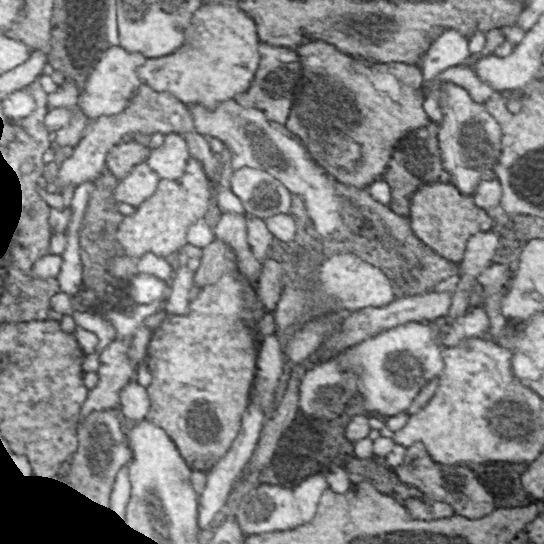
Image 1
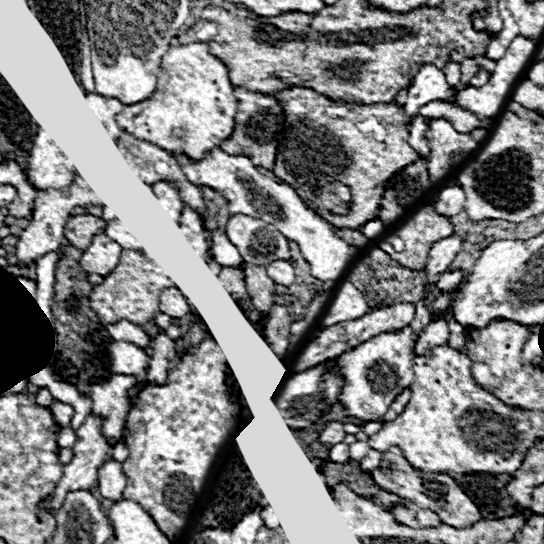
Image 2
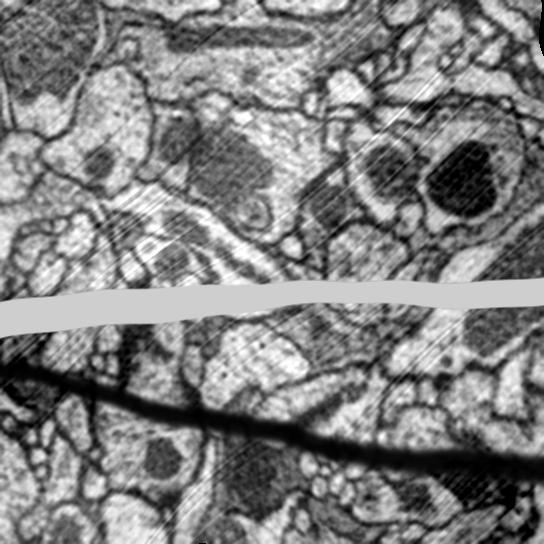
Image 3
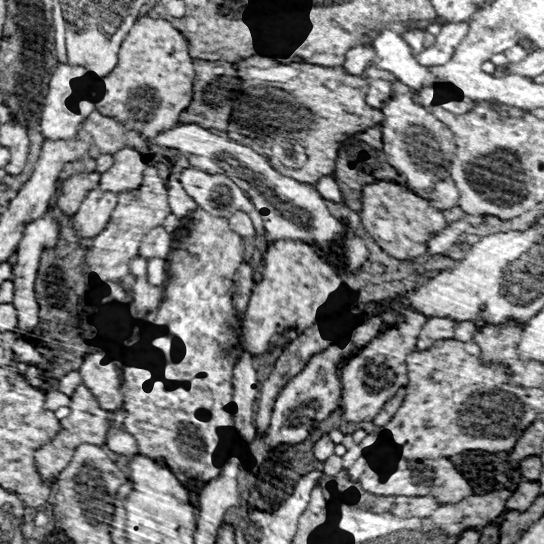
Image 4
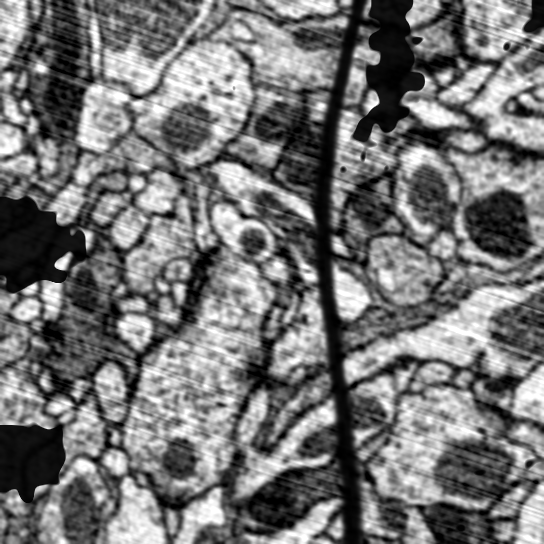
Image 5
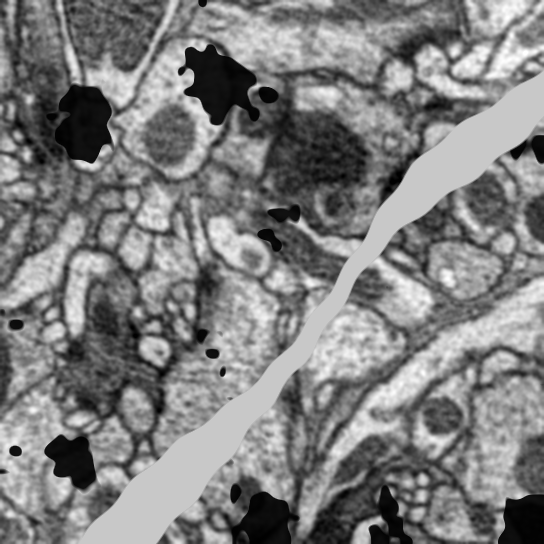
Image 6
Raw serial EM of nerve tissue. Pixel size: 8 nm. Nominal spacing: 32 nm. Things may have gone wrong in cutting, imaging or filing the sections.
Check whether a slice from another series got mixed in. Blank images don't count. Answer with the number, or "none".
none

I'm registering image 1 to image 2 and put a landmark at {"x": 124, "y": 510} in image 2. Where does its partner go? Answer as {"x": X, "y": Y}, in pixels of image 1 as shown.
{"x": 145, "y": 434}

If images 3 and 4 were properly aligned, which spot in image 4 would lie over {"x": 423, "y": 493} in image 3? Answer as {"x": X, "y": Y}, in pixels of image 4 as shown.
{"x": 433, "y": 474}

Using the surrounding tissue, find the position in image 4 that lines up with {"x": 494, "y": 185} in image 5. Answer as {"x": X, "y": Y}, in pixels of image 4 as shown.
{"x": 490, "y": 142}

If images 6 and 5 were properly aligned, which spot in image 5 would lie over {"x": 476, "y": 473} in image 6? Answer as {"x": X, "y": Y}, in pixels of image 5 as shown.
{"x": 393, "y": 469}

